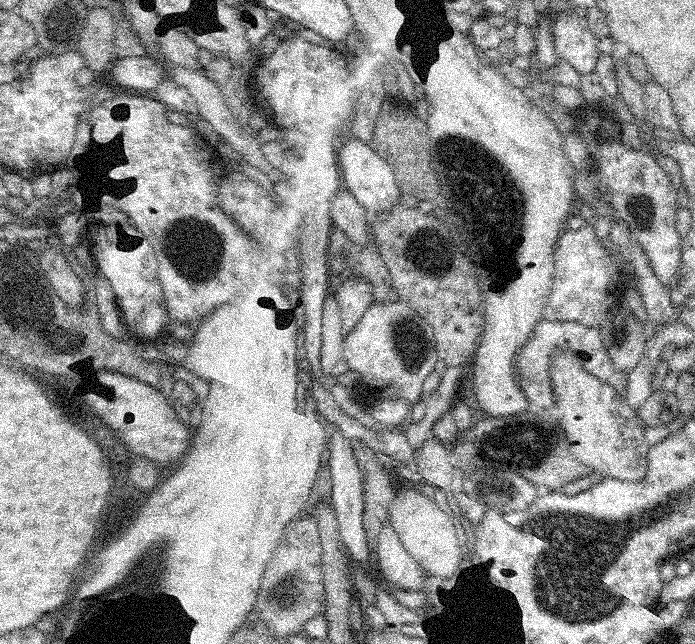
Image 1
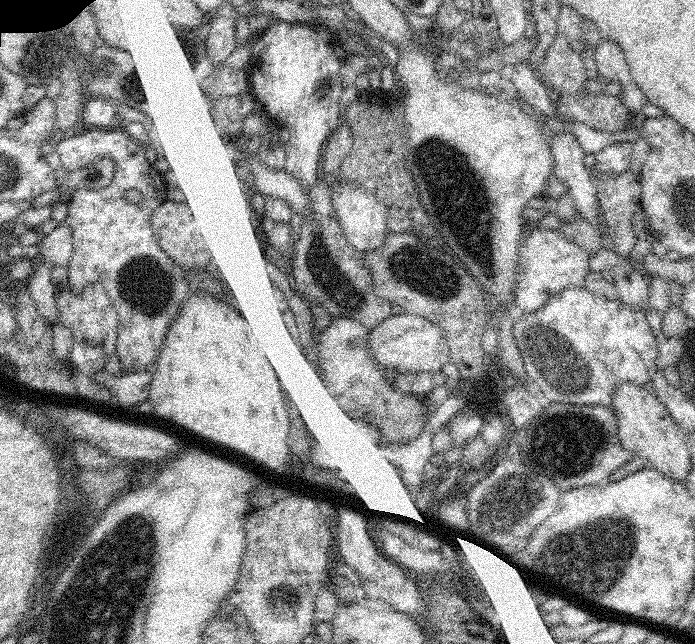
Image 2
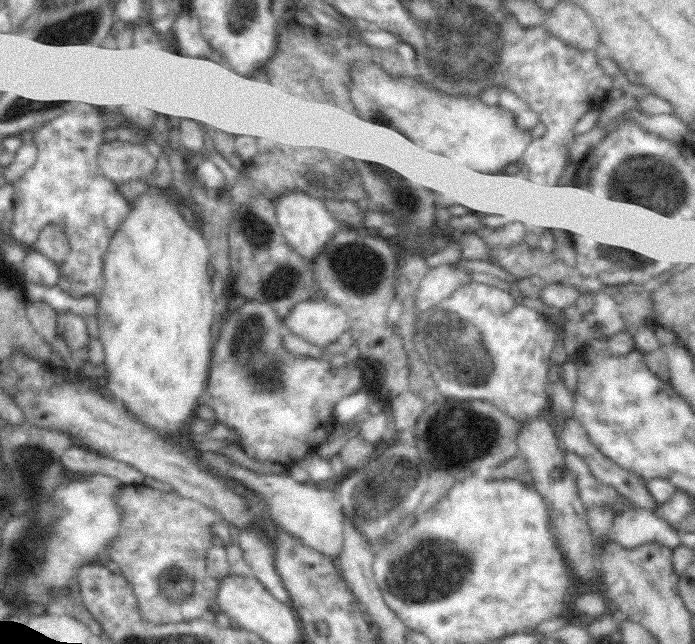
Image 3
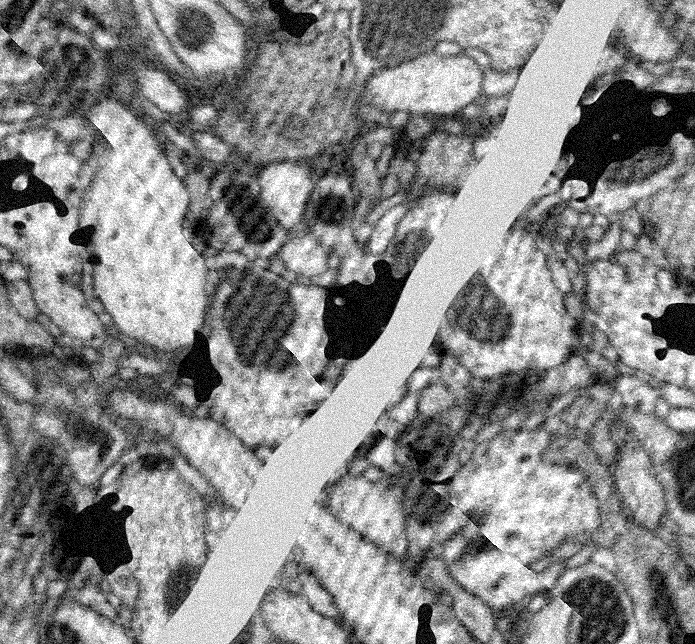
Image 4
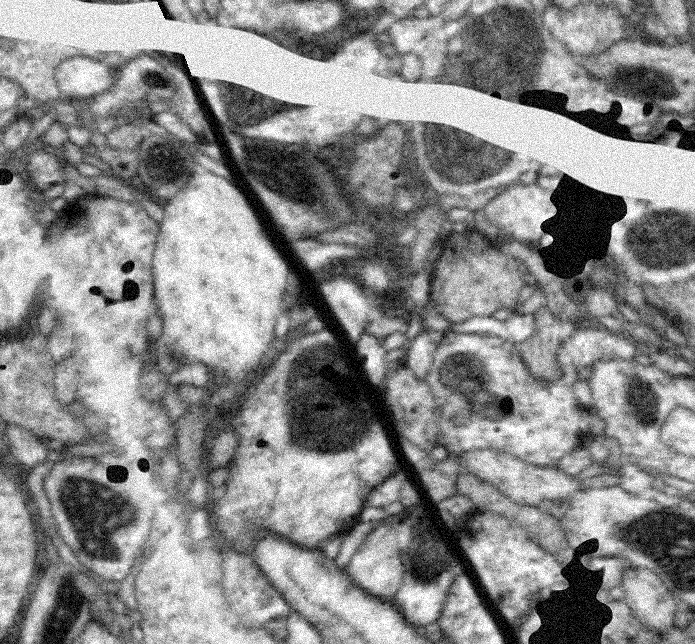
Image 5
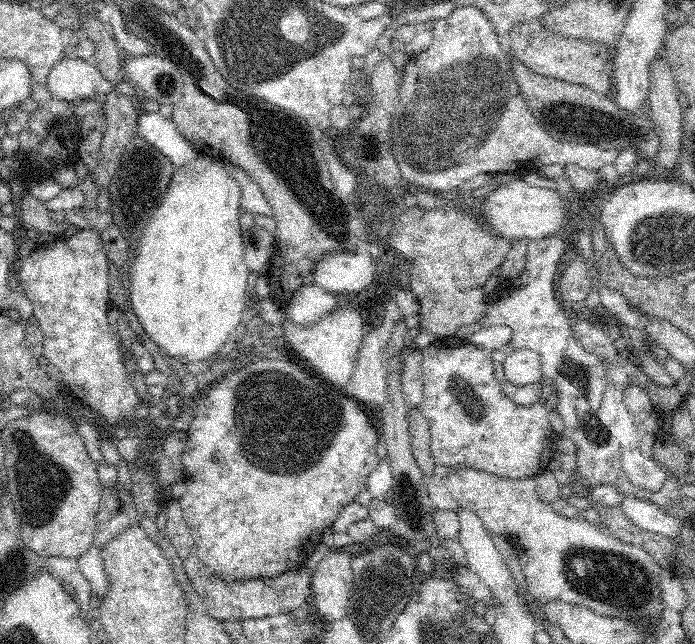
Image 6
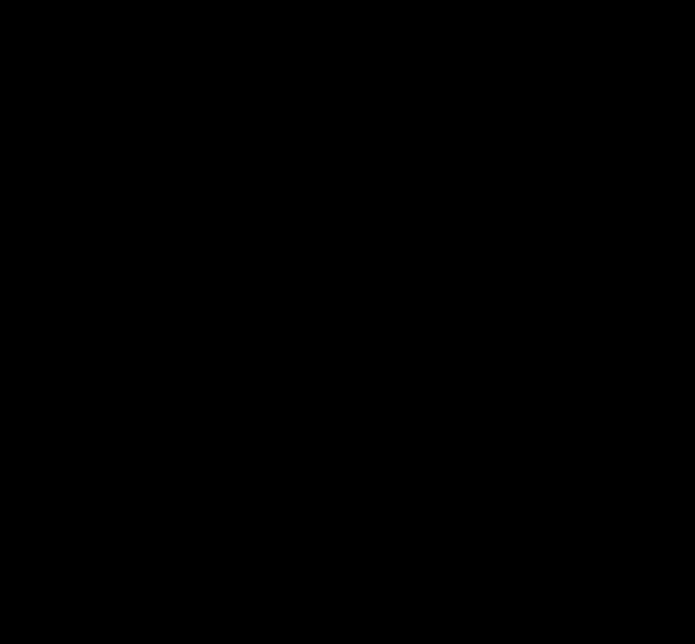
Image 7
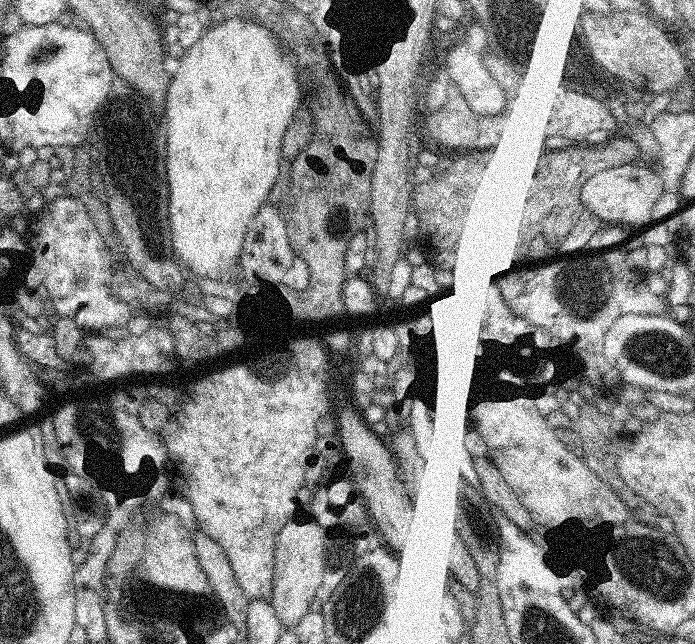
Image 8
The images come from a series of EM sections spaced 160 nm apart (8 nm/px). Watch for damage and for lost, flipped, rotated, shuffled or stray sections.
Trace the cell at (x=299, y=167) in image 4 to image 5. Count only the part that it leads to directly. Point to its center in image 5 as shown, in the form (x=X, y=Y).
(x=344, y=308)

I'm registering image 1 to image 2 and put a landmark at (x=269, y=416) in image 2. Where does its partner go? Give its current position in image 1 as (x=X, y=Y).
(x=286, y=378)

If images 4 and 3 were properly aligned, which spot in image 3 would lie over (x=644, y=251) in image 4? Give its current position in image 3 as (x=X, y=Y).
(x=637, y=322)

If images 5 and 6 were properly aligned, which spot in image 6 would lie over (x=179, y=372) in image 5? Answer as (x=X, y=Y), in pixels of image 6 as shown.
(x=142, y=377)

